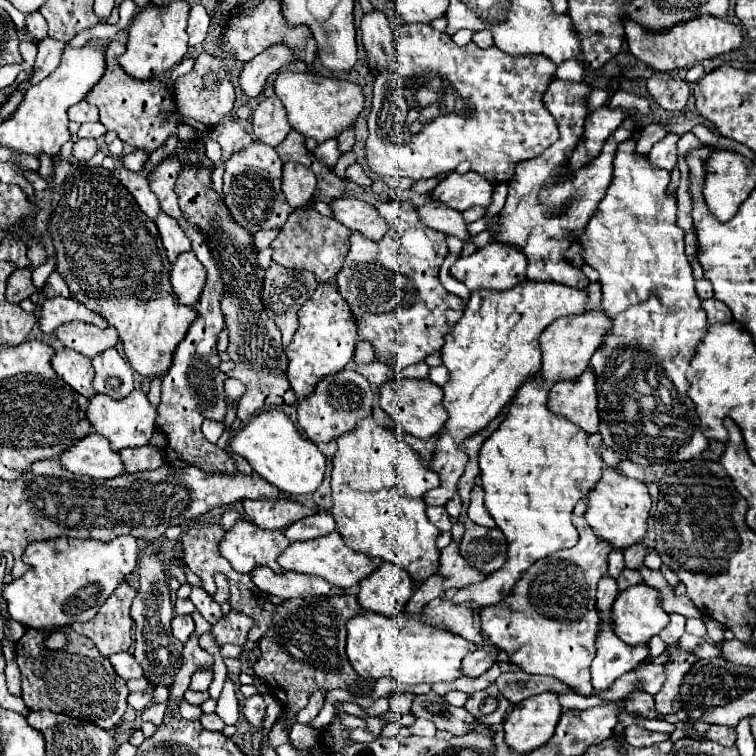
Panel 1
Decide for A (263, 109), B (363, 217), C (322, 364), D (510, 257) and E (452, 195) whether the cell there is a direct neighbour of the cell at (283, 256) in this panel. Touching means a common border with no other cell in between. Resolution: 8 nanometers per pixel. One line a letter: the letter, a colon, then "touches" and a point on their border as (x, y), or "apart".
A: apart
B: touches (343, 224)
C: touches (326, 281)
D: apart
E: apart

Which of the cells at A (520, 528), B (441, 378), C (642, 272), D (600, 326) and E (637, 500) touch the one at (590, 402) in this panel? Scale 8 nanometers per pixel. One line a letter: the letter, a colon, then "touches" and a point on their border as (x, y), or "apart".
A: touches (564, 415)
B: apart
C: touches (597, 396)
D: touches (571, 379)
E: apart

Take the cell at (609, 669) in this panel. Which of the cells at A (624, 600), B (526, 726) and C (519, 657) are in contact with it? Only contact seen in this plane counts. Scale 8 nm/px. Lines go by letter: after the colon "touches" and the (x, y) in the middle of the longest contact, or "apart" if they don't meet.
A: touches (619, 637)
B: apart
C: touches (595, 653)

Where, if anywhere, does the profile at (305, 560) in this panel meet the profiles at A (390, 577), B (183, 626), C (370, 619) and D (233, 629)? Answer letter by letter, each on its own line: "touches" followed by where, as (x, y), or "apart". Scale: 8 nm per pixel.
A: touches (371, 573)
B: apart
C: apart
D: apart

